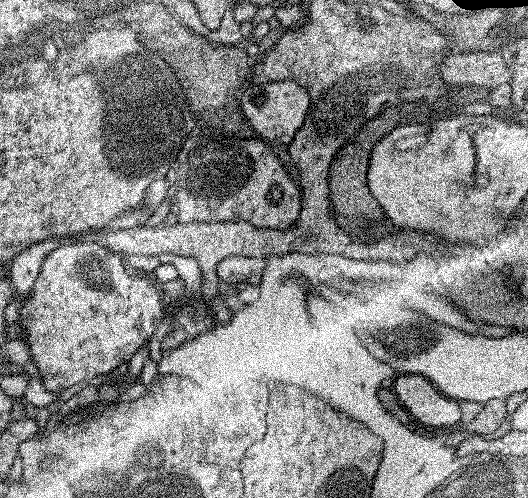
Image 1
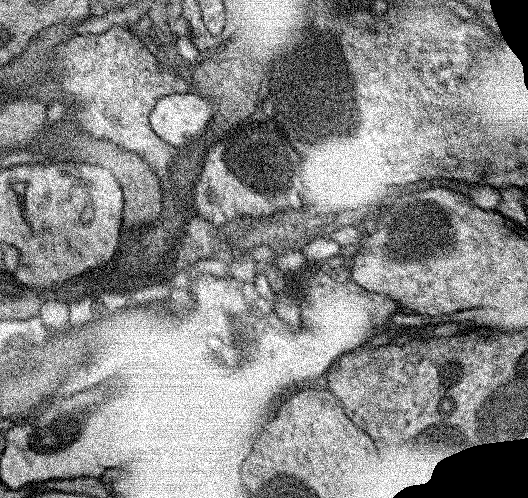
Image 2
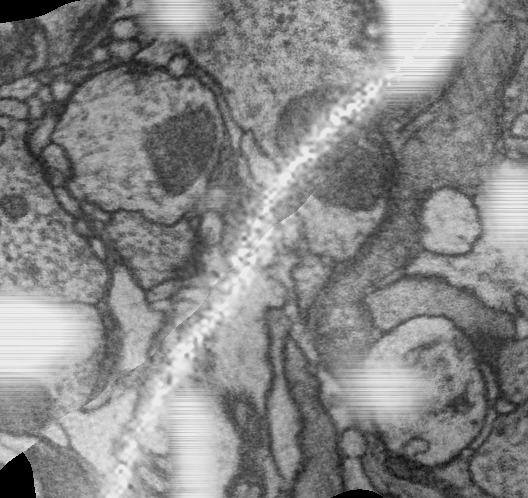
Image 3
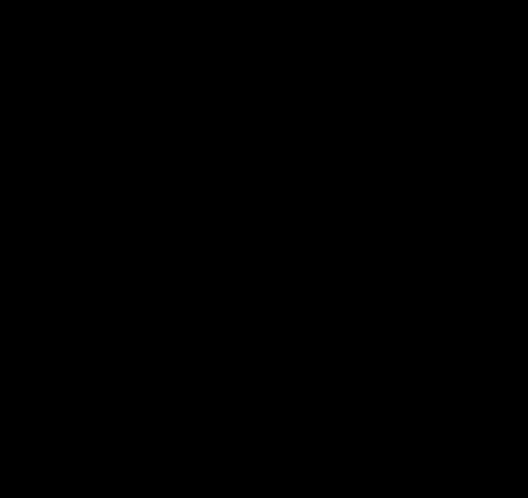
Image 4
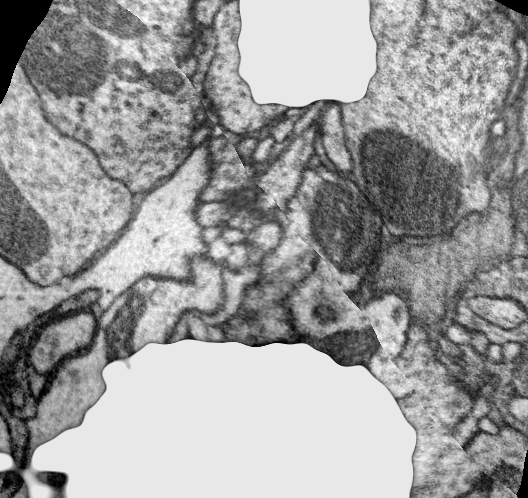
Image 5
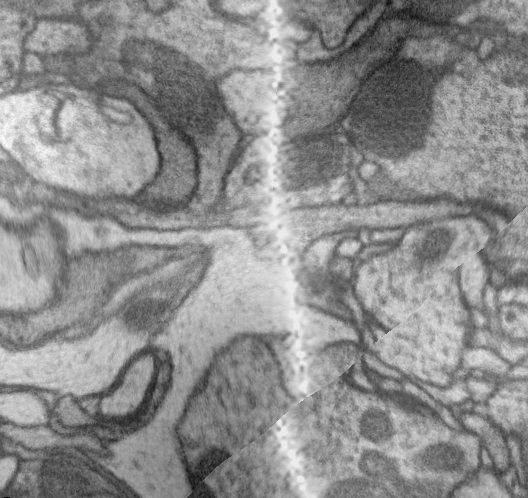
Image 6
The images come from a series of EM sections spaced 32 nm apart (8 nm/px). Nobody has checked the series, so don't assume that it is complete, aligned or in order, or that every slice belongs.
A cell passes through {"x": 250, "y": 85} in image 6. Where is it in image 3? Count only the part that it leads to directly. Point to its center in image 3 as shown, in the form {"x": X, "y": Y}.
{"x": 451, "y": 221}

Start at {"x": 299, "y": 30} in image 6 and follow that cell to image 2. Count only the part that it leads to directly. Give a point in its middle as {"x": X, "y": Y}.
{"x": 179, "y": 28}

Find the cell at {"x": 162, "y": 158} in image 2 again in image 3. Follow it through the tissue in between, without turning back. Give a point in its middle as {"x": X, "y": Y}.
{"x": 527, "y": 254}

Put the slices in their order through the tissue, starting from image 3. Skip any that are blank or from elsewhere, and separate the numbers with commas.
3, 2, 5, 1, 6

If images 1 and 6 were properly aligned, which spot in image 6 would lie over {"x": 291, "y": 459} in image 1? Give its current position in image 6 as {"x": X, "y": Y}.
{"x": 261, "y": 425}

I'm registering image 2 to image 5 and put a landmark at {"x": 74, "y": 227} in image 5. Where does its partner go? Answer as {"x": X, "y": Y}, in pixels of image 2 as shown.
{"x": 301, "y": 447}

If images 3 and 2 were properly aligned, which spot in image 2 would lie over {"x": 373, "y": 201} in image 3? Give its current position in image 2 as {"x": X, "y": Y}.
{"x": 225, "y": 153}

